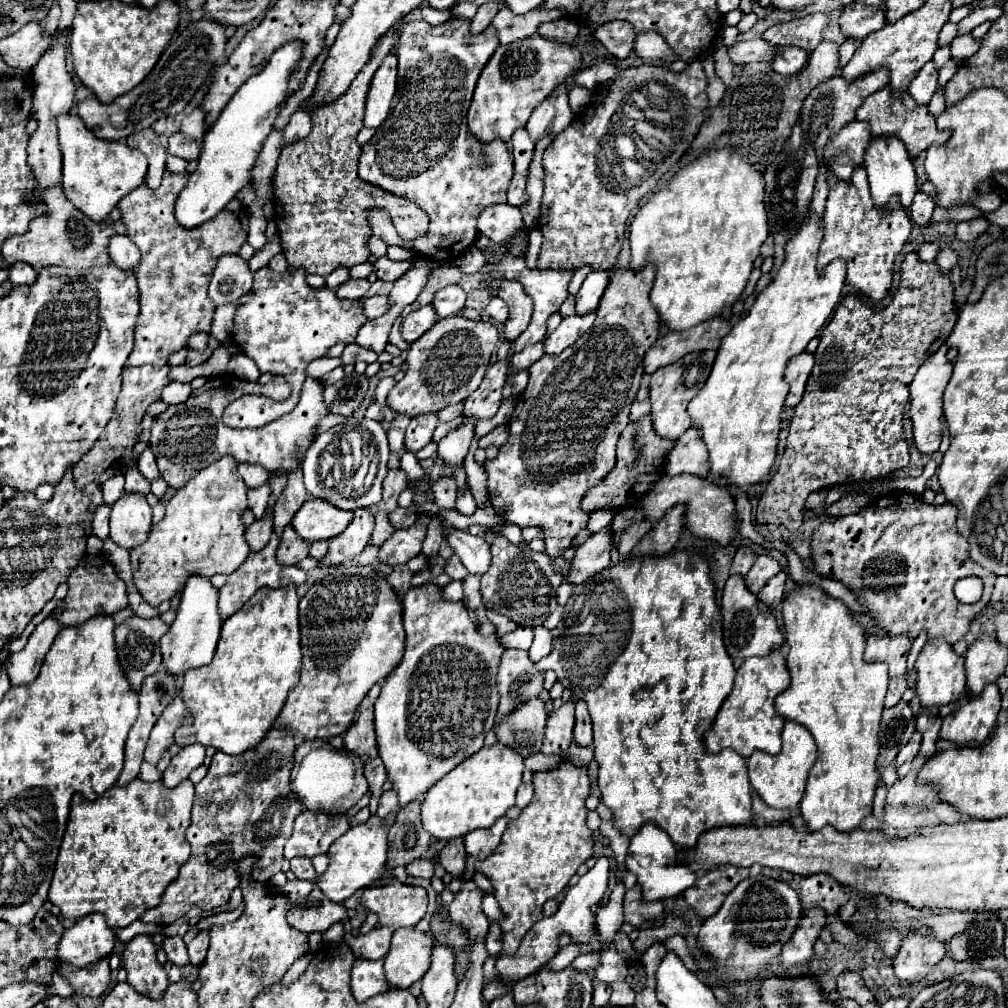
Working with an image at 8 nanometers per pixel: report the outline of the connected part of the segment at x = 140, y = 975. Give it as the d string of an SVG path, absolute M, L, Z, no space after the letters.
M137 936L123 950L123 968L127 970L127 982L143 996L159 1000L163 998L169 980L167 972L155 960L155 944L151 936Z

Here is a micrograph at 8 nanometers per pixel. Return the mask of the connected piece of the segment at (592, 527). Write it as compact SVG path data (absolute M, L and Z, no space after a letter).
M597 510L589 516L589 522L587 522L587 532L589 534L595 534L599 530L603 530L605 526L609 526L609 522L613 520L613 512L609 510Z

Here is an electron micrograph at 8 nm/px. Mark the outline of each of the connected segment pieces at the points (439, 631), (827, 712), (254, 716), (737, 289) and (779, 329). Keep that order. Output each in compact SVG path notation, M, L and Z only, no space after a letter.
M423 584L419 588L411 588L401 596L401 606L405 654L381 686L381 694L375 702L375 730L387 778L393 782L399 804L405 806L423 796L437 780L483 748L485 734L495 726L499 704L495 678L503 648L495 636L481 636L477 626L469 620L465 604L445 600L441 586Z
M799 586L785 594L783 624L789 646L787 668L791 672L791 686L775 698L775 708L783 718L805 726L817 742L817 760L807 778L807 788L801 800L801 816L809 830L821 830L825 824L831 824L841 832L855 830L861 820L871 814L873 794L879 780L875 760L879 754L879 720L889 680L887 664L869 664L863 660L865 628L841 600L827 596L817 586Z
M295 586L287 588L261 588L255 596L227 618L221 626L221 638L215 650L215 658L209 666L199 670L189 670L183 682L183 700L191 710L195 722L191 726L181 726L175 732L175 744L189 746L189 744L203 744L213 746L231 756L239 756L247 750L253 750L269 732L275 718L279 716L287 692L295 682L299 682L301 670L301 646L299 646L299 596Z
M725 146L713 148L683 166L639 208L629 226L631 268L641 268L645 260L653 260L657 264L651 304L671 330L687 330L703 320L709 320L711 316L721 314L723 308L733 306L733 302L741 296L753 270L753 260L759 256L759 246L769 236L763 194L763 174Z
M809 208L807 214L803 216L799 230L785 244L785 260L779 272L771 278L771 284L757 294L749 314L741 322L737 322L731 328L731 332L723 338L721 346L717 348L717 356L705 386L697 392L697 396L689 402L687 408L693 424L701 428L703 442L707 444L711 476L717 480L725 478L731 482L731 486L737 486L741 490L747 490L749 486L761 482L771 472L771 466L775 462L781 408L789 392L789 386L783 380L787 360L805 350L809 340L819 334L825 320L833 314L835 306L839 304L841 288L845 282L845 262L833 260L831 264L827 264L823 272L819 272L817 250L821 240L823 240L823 222L817 220L813 210Z

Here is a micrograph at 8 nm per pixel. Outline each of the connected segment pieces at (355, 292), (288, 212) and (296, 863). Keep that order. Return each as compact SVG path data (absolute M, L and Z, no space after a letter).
M349 280L349 282L341 284L335 294L339 294L339 298L343 298L343 300L363 300L369 286L371 284L367 280Z
M391 30L391 34L379 42L375 58L363 66L339 102L311 112L313 128L307 138L281 150L273 176L273 206L277 234L281 238L281 248L289 262L289 270L303 268L307 274L329 276L339 266L351 268L367 262L367 240L371 236L367 210L371 208L385 210L403 240L419 238L429 226L429 218L419 206L407 202L407 198L387 194L385 190L379 190L357 176L361 148L355 136L363 128L367 90L375 70L381 66L383 58L391 54L397 36L399 30Z
M293 858L291 860L291 872L297 876L297 880L315 880L315 868L311 864L311 858Z

